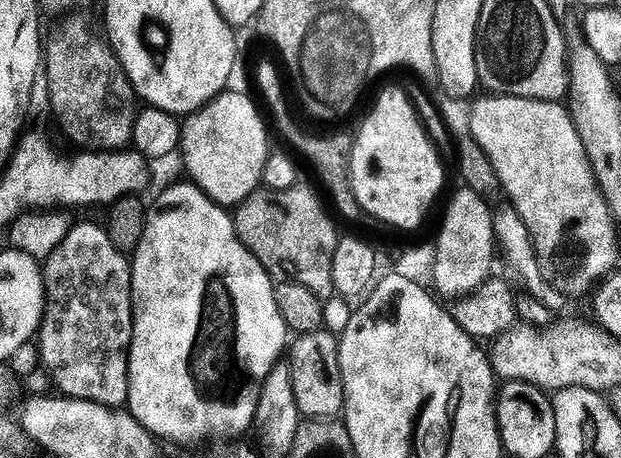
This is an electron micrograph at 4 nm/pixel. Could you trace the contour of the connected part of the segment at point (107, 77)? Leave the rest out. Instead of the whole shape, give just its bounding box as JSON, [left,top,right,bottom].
[42,16,138,152]

